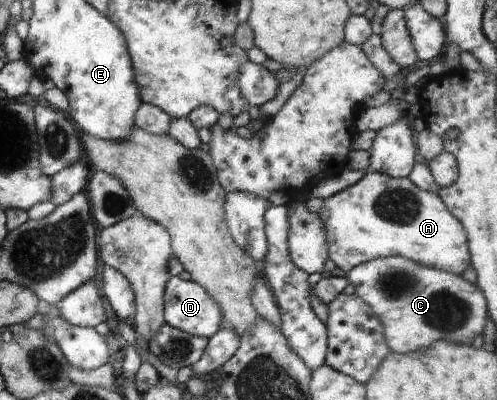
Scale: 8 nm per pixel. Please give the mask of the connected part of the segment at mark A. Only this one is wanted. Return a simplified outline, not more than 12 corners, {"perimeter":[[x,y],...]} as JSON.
{"perimeter":[[369,172],[288,209],[305,273],[401,256],[459,274],[468,237],[436,191]]}

